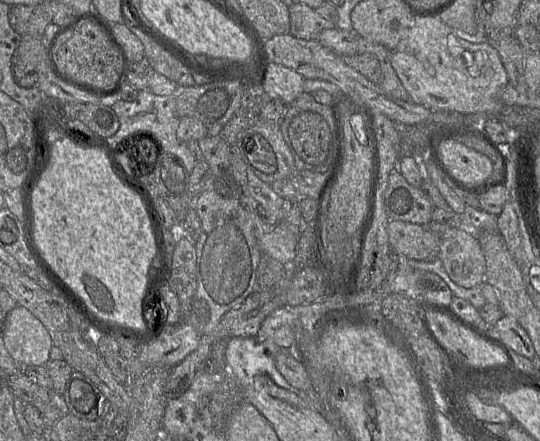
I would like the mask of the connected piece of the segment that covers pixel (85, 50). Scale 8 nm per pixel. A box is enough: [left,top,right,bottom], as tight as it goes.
[51,19,122,90]

